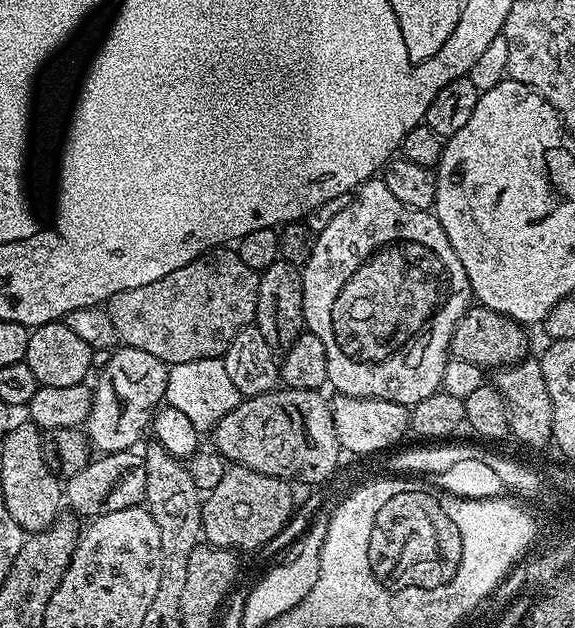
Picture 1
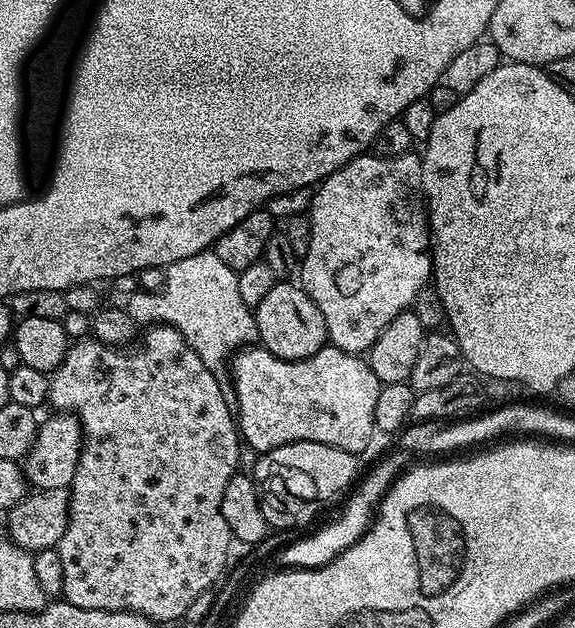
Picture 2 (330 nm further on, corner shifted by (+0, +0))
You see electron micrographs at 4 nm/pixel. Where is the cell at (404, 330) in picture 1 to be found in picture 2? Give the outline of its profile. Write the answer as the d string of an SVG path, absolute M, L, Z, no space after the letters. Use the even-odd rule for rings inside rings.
M415 151L403 156L372 155L356 156L320 181L310 211L310 246L298 268L299 283L326 318L331 347L357 354L367 353L382 330L386 330L398 314L409 311L415 305L416 295L429 287L432 280L430 229L420 156Z

